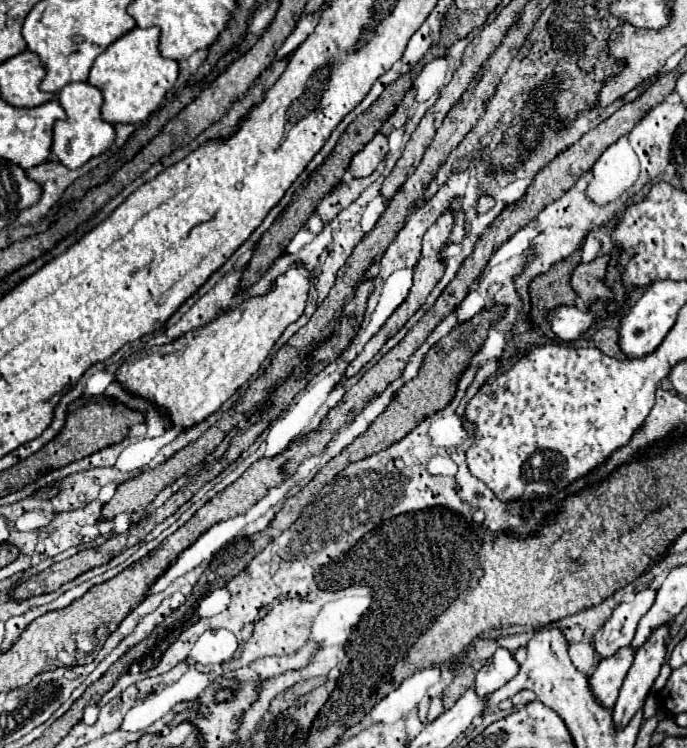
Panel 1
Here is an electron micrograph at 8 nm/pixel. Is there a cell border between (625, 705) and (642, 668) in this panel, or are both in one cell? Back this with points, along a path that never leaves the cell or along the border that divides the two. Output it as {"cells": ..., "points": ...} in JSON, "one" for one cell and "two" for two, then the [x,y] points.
{"cells":"one","points":[[624,703]]}

